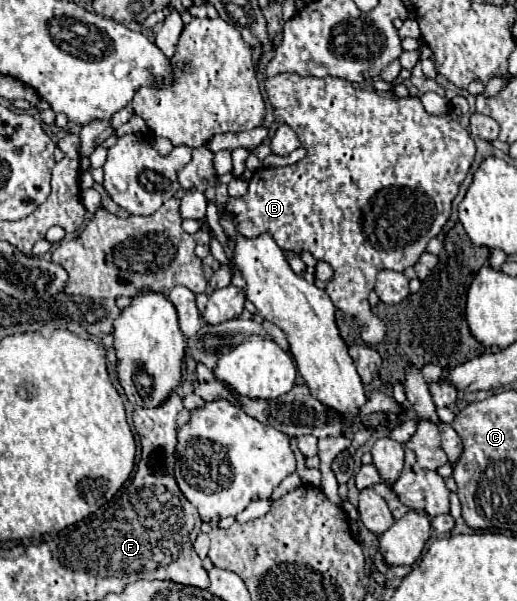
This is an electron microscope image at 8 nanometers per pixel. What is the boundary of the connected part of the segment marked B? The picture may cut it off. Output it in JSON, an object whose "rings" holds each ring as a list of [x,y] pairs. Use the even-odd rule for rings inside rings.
{"rings":[[[283,73],[283,75],[275,75],[275,77],[267,77],[265,79],[265,89],[267,89],[267,97],[271,101],[271,105],[275,107],[275,117],[283,123],[287,123],[295,133],[297,137],[301,139],[301,145],[307,149],[307,157],[301,159],[299,163],[295,165],[287,165],[287,167],[271,167],[271,169],[257,169],[249,181],[249,191],[245,197],[239,197],[239,199],[229,199],[227,205],[225,205],[225,211],[229,215],[235,215],[235,225],[237,225],[237,231],[239,235],[247,237],[247,239],[255,239],[259,235],[265,235],[269,233],[275,243],[281,247],[283,253],[301,253],[301,251],[307,251],[311,253],[315,259],[319,261],[325,261],[333,267],[335,275],[333,279],[327,283],[327,295],[331,297],[333,305],[337,309],[341,309],[343,313],[349,313],[353,315],[359,325],[361,325],[361,337],[365,343],[369,345],[377,345],[383,335],[385,335],[385,325],[381,323],[379,317],[375,317],[371,313],[371,307],[367,303],[367,295],[373,291],[373,279],[375,279],[375,273],[381,271],[381,269],[393,269],[393,271],[405,271],[409,265],[415,265],[417,259],[421,257],[421,253],[425,251],[429,239],[437,237],[439,231],[443,229],[443,225],[447,223],[449,215],[451,215],[451,203],[459,191],[459,185],[465,181],[465,175],[469,173],[469,167],[475,159],[475,143],[471,139],[471,135],[467,133],[465,127],[459,125],[457,119],[453,119],[451,115],[445,115],[445,117],[437,117],[437,115],[431,115],[423,109],[419,97],[405,97],[405,99],[399,99],[399,97],[391,97],[391,95],[379,95],[375,91],[363,91],[363,89],[355,89],[349,81],[343,81],[343,79],[337,79],[337,77],[325,77],[325,79],[317,79],[317,77],[299,77],[299,75],[293,75],[293,73]]]}

